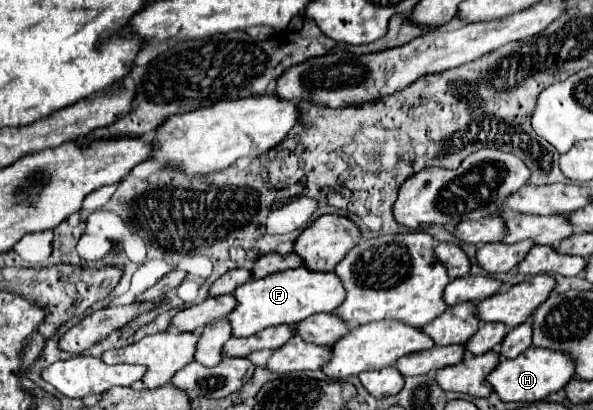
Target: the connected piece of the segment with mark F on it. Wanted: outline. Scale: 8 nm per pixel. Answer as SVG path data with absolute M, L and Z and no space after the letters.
M304 267L250 279L234 291L236 307L228 313L232 337L250 337L272 325L296 325L314 313L332 313L344 301L344 287L334 273L312 273Z

